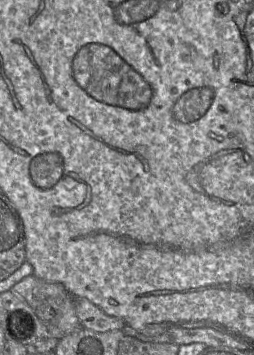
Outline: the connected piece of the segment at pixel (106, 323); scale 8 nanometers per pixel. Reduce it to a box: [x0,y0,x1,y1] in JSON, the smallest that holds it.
[74,298,126,332]

